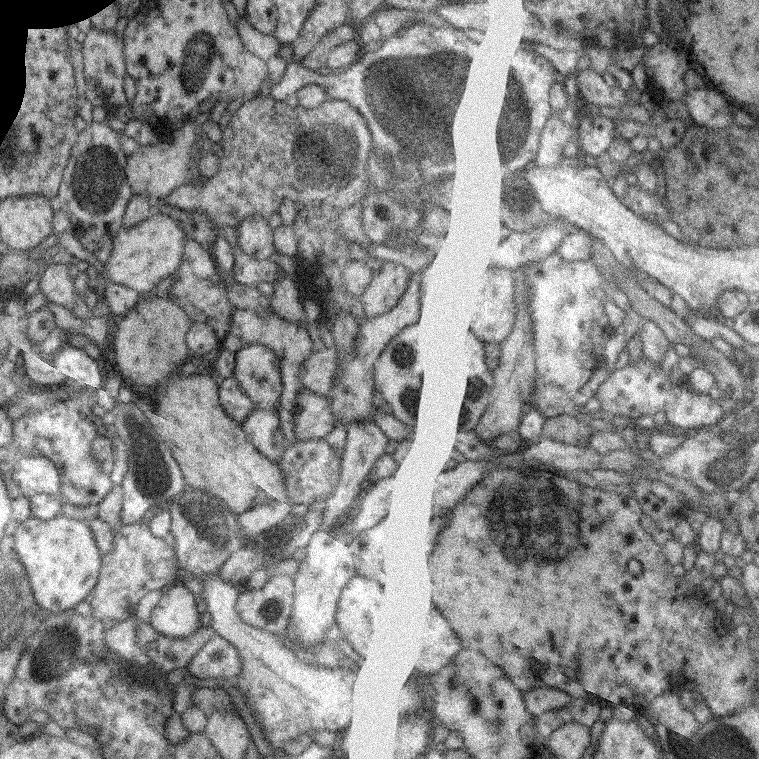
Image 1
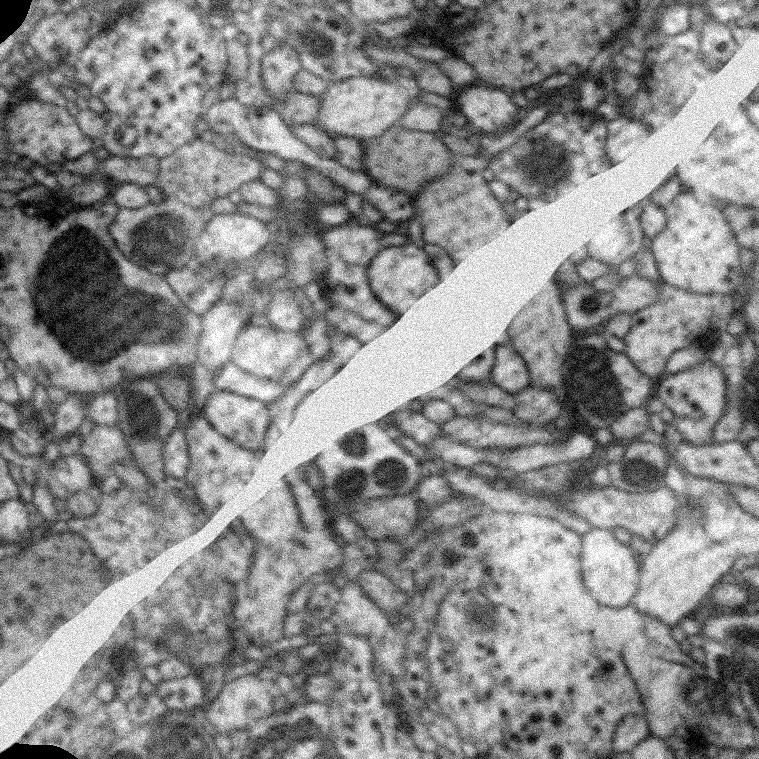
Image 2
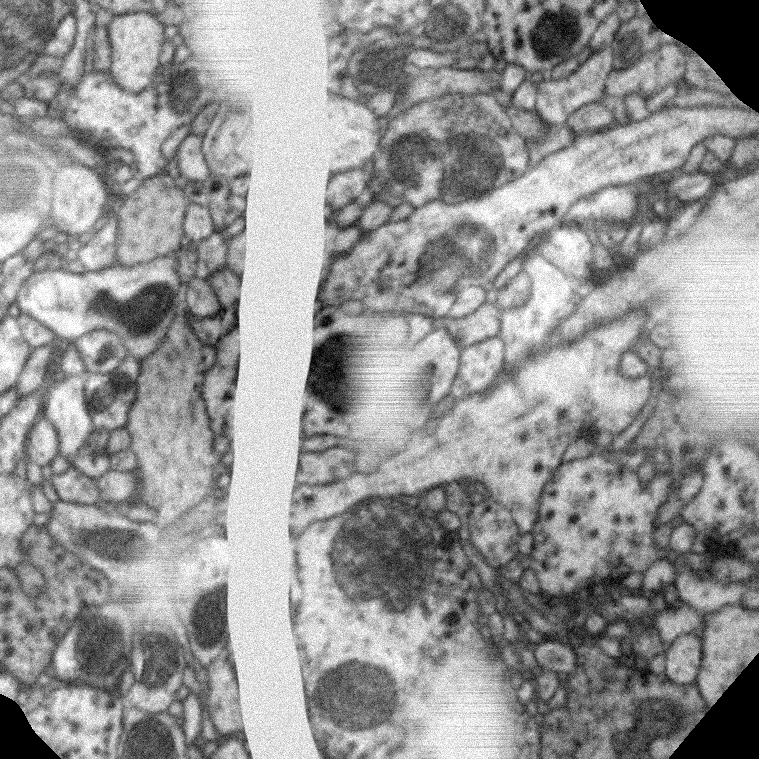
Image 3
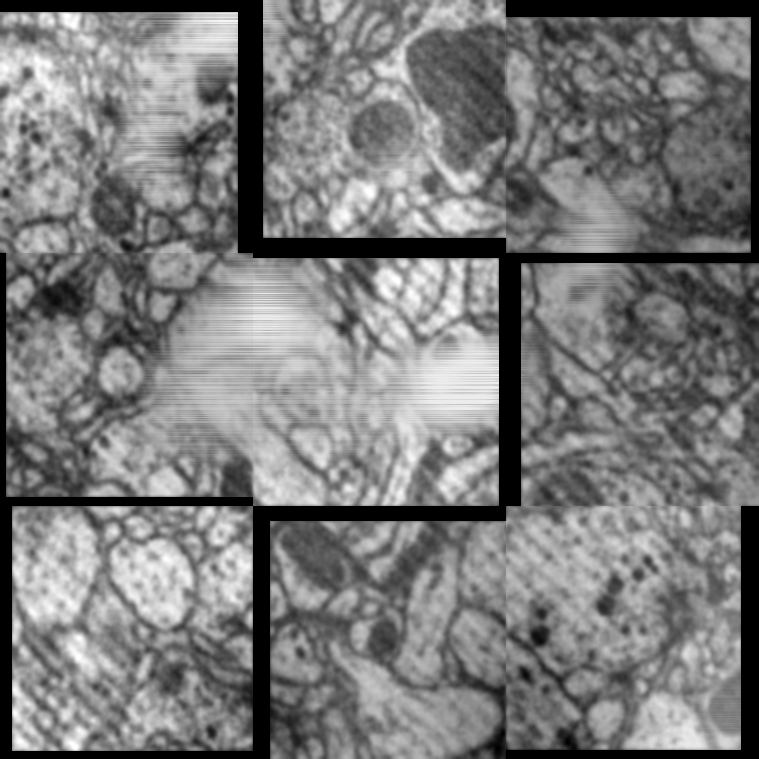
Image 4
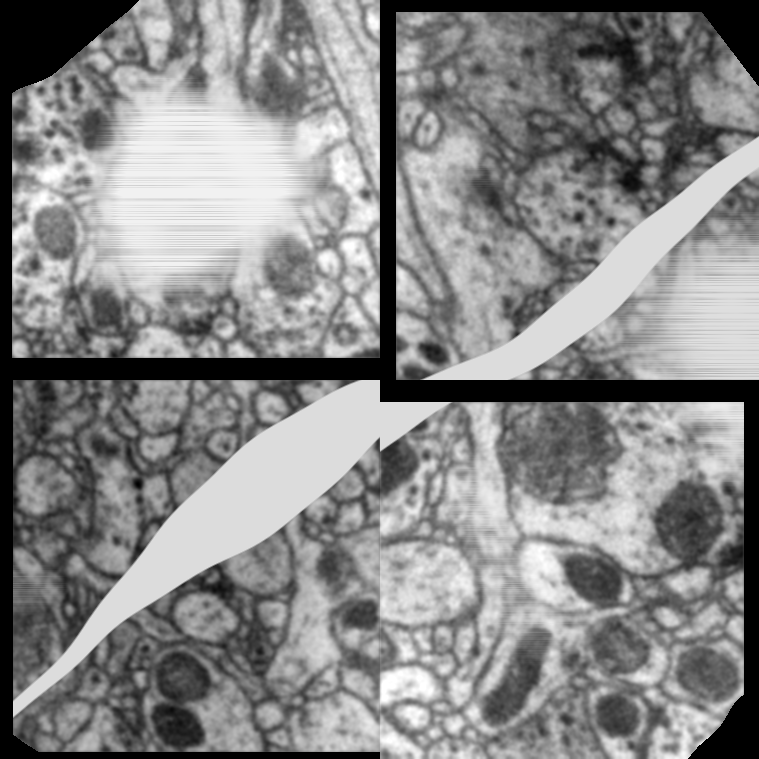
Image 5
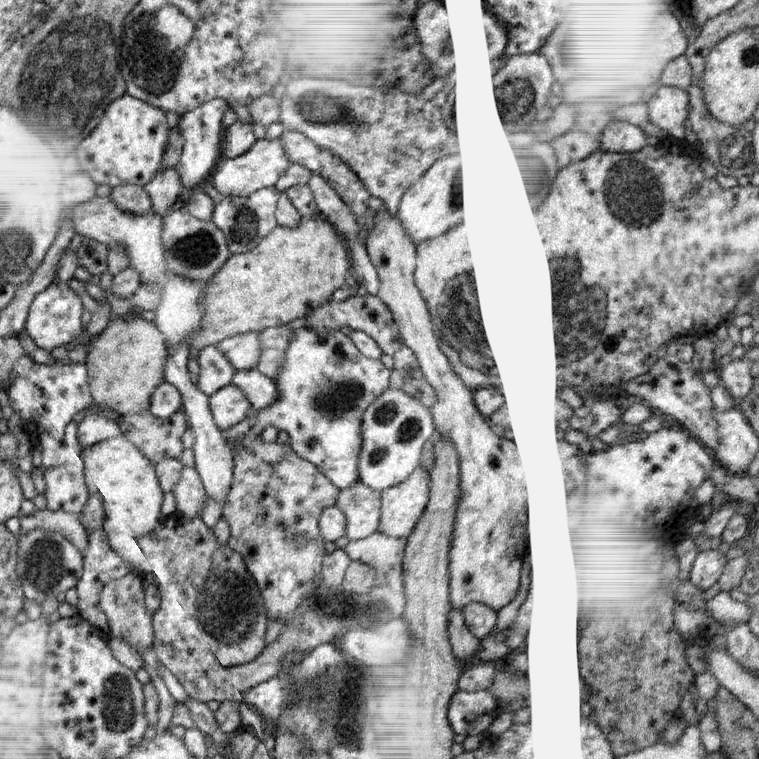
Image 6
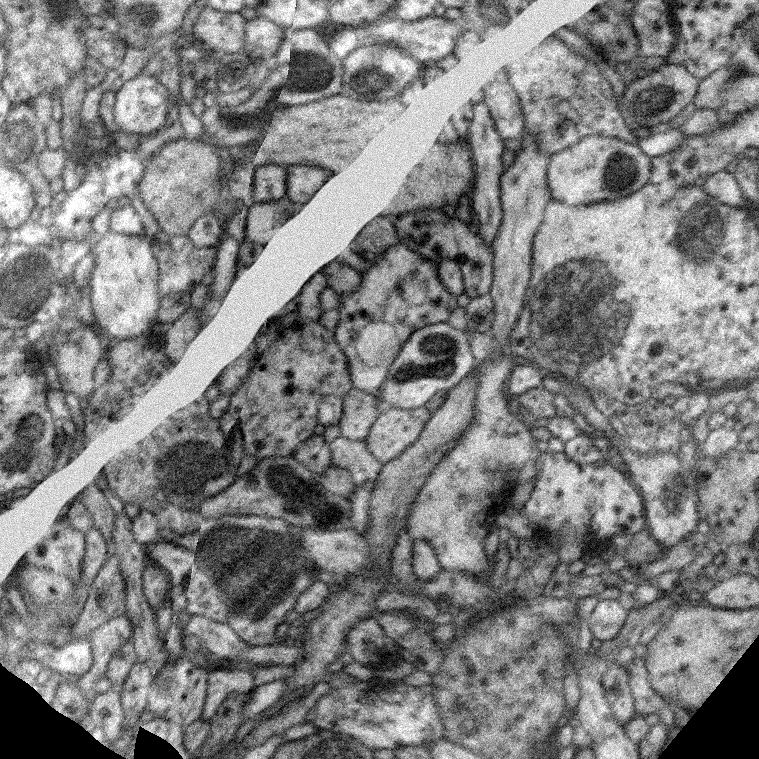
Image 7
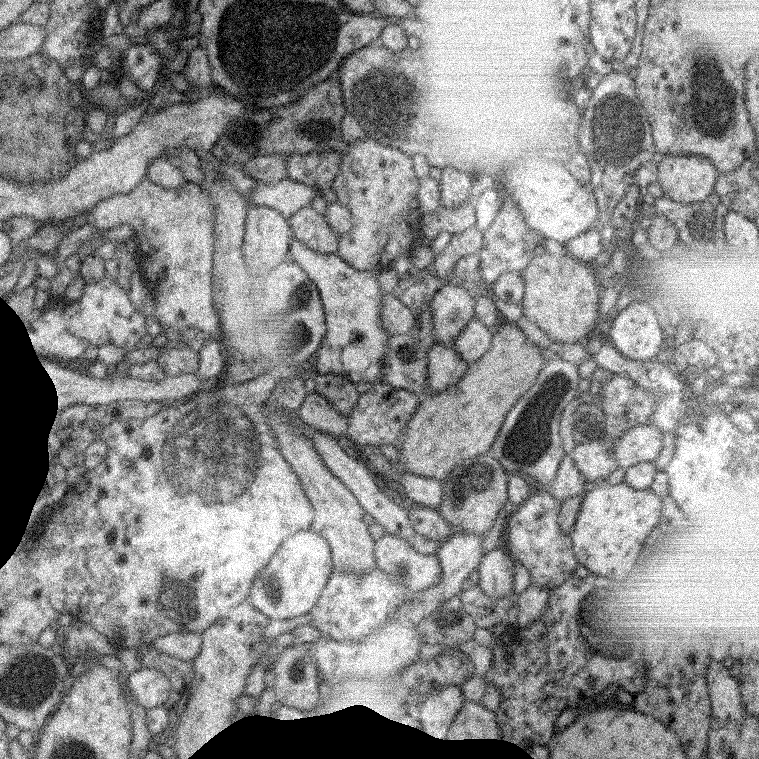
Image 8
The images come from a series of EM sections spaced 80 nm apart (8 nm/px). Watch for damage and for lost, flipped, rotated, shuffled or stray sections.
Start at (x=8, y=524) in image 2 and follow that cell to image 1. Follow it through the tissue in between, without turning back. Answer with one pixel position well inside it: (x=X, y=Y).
(x=707, y=108)

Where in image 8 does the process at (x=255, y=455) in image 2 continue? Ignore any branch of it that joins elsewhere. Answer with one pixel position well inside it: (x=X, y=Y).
(x=175, y=228)

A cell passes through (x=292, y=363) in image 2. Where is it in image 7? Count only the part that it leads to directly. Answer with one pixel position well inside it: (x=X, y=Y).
(x=361, y=408)

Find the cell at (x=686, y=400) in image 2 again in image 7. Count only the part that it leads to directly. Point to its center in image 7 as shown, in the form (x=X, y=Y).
(x=417, y=1)

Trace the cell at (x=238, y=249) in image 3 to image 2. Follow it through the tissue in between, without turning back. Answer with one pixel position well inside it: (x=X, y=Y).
(x=403, y=276)

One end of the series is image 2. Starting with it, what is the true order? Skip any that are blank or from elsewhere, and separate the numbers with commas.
2, 4, 1, 8, 7, 6, 5, 3

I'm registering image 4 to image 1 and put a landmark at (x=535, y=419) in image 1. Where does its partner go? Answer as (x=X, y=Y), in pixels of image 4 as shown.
(x=561, y=404)

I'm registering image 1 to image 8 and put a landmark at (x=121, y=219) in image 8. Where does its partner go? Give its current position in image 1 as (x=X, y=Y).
(x=625, y=289)

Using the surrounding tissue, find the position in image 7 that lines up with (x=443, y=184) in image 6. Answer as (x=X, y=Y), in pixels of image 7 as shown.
(x=591, y=163)

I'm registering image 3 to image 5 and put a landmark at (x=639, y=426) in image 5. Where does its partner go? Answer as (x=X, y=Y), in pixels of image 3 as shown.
(x=433, y=625)

